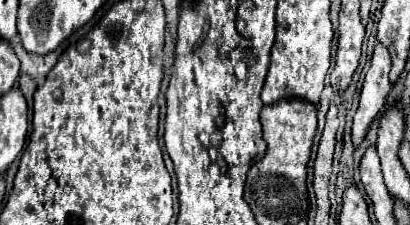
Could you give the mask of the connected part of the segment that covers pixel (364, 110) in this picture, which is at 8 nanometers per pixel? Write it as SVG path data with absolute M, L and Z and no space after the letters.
M377 43L373 49L371 67L365 73L365 81L363 81L363 89L361 89L361 97L359 97L359 109L353 117L353 143L355 143L355 147L359 147L363 143L371 121L379 115L379 111L385 105L385 97L391 89L389 69L391 69L389 51L385 45Z

